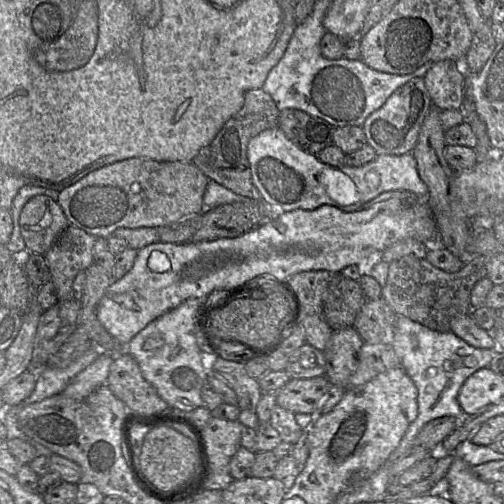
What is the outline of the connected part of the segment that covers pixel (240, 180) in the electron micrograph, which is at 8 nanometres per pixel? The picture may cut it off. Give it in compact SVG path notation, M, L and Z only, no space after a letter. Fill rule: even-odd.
M262 88L245 94L243 107L223 125L215 138L203 147L192 160L205 176L231 190L235 194L252 200L261 200L261 195L253 185L247 147L251 138L264 130L278 127L280 110L272 97Z

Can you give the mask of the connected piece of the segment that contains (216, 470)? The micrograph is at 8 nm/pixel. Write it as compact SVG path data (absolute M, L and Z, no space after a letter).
M212 416L204 428L199 428L211 467L205 489L224 489L233 480L229 473L229 463L241 447L241 434L245 427L237 420Z

